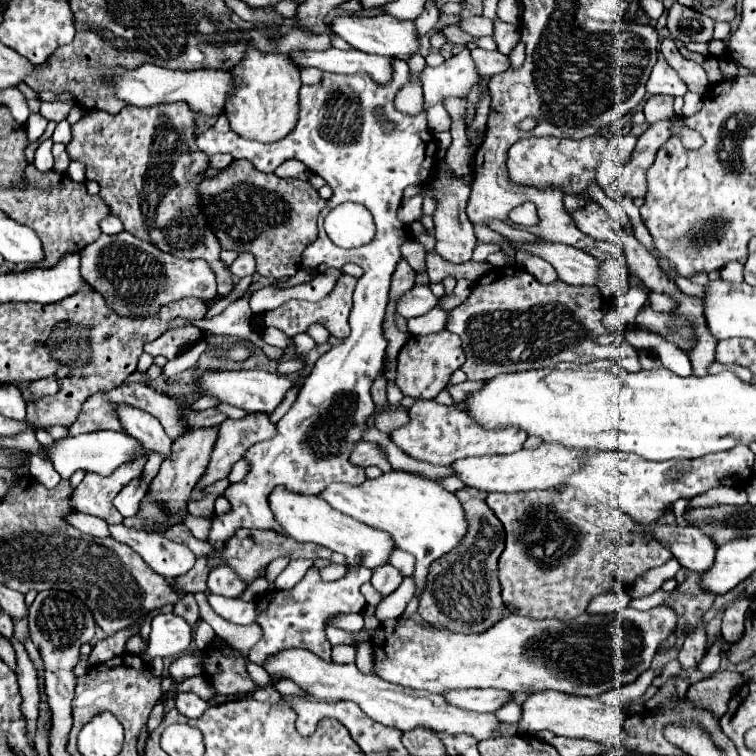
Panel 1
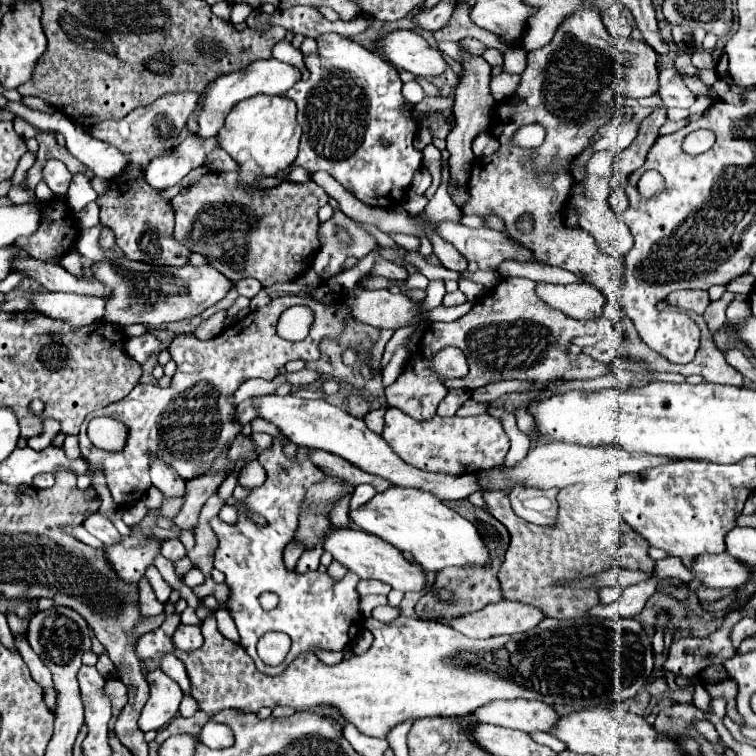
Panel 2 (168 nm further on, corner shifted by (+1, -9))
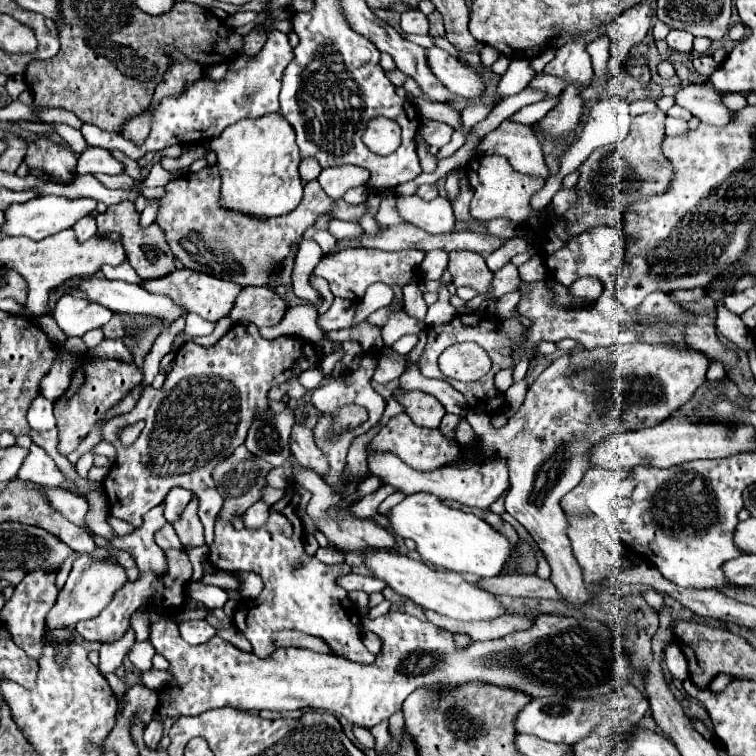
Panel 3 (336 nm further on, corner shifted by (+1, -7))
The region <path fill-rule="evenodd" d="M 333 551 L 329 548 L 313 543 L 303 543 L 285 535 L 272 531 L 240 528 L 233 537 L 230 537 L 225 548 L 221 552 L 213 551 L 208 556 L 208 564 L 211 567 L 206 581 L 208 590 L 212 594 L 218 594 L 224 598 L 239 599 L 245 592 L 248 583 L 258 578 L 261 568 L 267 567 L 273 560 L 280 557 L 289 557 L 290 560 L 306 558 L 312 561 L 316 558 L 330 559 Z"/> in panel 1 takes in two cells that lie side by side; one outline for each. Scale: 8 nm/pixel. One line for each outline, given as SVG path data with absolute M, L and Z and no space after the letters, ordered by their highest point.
M240 528L233 537L230 537L221 552L213 551L212 555L208 556L208 564L213 569L220 564L226 563L236 570L242 580L251 583L258 578L261 568L267 567L276 558L289 557L290 560L306 558L314 561L316 558L330 559L332 554L333 551L330 551L329 548L313 543L298 542L291 536L285 535L285 533L277 534L277 532L272 531Z
M226 563L210 570L206 584L210 593L230 599L239 599L248 586L236 570Z

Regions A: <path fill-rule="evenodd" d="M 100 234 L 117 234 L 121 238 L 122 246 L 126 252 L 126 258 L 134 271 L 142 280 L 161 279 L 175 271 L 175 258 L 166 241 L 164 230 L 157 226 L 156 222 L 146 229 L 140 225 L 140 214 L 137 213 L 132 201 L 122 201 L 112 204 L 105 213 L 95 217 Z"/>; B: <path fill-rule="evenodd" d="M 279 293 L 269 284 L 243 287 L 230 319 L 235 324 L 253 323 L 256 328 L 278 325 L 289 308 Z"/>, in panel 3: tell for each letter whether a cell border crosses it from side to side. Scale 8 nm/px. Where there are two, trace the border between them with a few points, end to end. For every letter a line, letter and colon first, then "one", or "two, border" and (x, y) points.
A: one
B: one

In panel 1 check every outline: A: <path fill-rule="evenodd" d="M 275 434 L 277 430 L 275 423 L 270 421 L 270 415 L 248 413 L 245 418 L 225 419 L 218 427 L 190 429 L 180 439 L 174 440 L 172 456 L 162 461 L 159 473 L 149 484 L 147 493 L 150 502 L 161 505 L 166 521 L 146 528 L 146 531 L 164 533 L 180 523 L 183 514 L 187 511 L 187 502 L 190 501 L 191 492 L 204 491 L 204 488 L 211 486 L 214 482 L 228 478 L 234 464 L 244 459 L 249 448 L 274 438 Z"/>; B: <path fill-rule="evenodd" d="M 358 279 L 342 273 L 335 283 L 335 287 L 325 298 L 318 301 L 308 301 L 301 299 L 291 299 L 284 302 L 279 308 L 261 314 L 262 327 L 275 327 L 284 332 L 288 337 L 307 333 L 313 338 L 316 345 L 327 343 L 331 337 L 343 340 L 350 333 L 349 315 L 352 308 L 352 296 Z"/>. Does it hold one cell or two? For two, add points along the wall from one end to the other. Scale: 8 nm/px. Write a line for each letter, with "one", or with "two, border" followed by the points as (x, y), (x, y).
A: two, border (218, 427), (208, 464), (194, 485), (194, 489)
B: two, border (307, 332), (307, 328), (312, 323), (319, 323), (331, 336)

